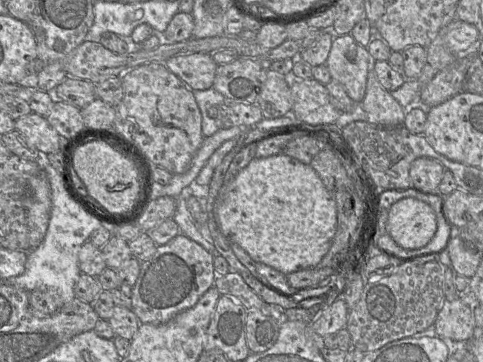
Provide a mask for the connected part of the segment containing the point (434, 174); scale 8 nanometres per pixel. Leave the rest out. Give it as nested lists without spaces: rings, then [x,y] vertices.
[[[421,157],[410,166],[413,188],[423,193],[438,194],[445,167],[436,159]]]

